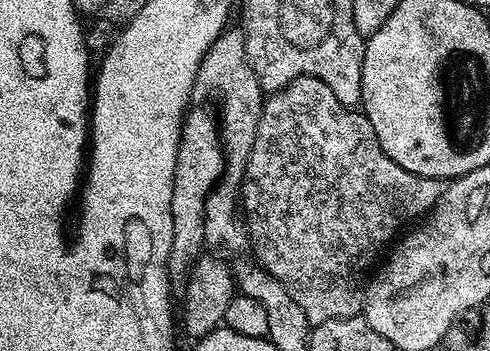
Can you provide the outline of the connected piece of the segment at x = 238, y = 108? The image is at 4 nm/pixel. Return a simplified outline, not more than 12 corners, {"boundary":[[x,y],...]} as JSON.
{"boundary":[[224,31],[195,92],[216,92],[223,178],[207,195],[203,239],[247,252],[241,185],[265,93],[242,31]]}

